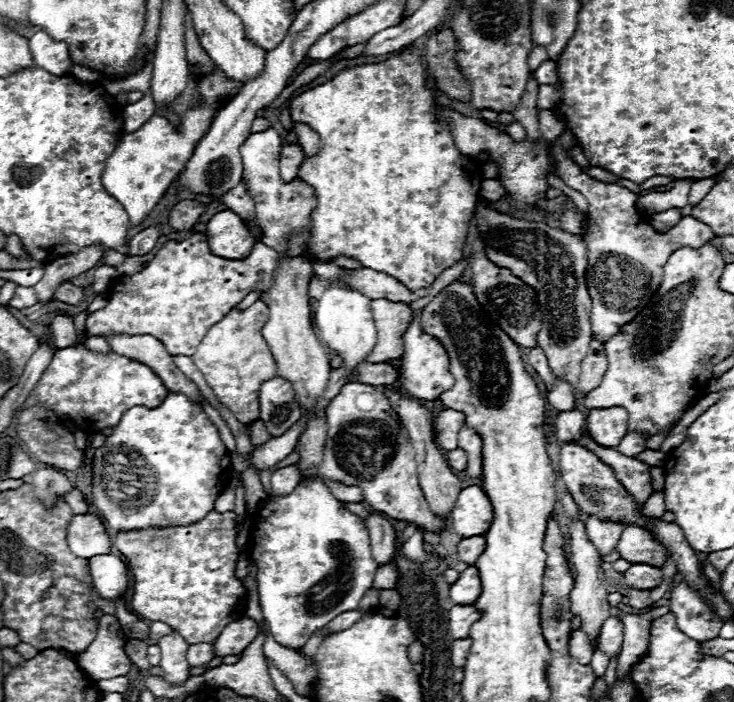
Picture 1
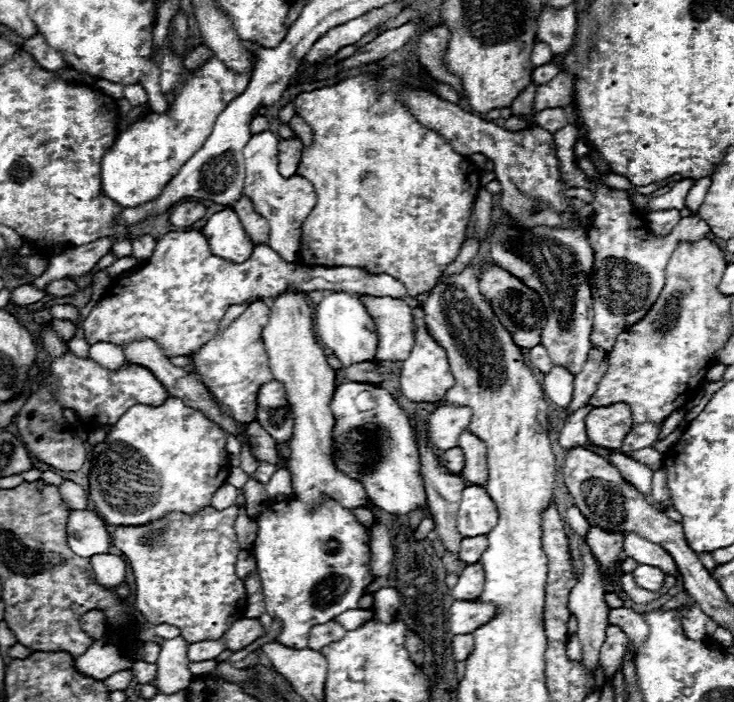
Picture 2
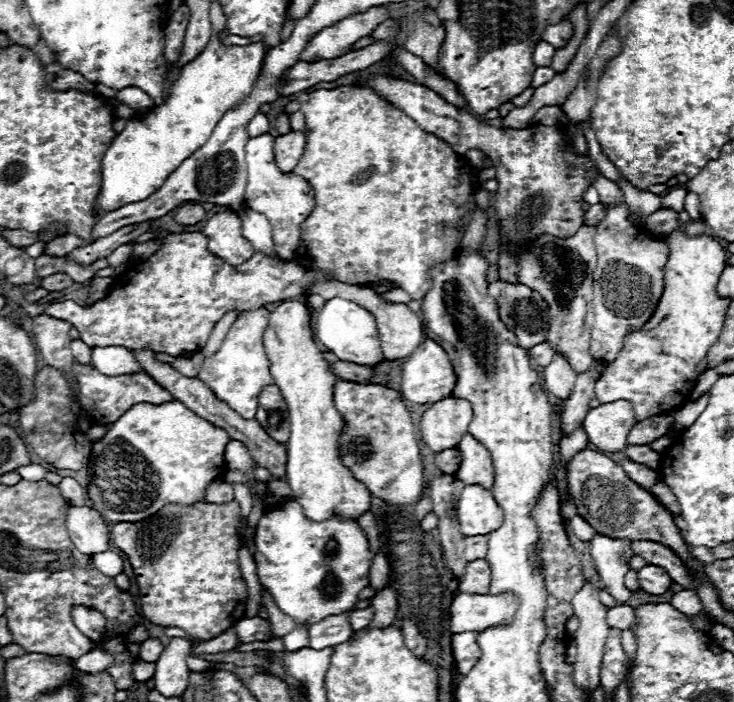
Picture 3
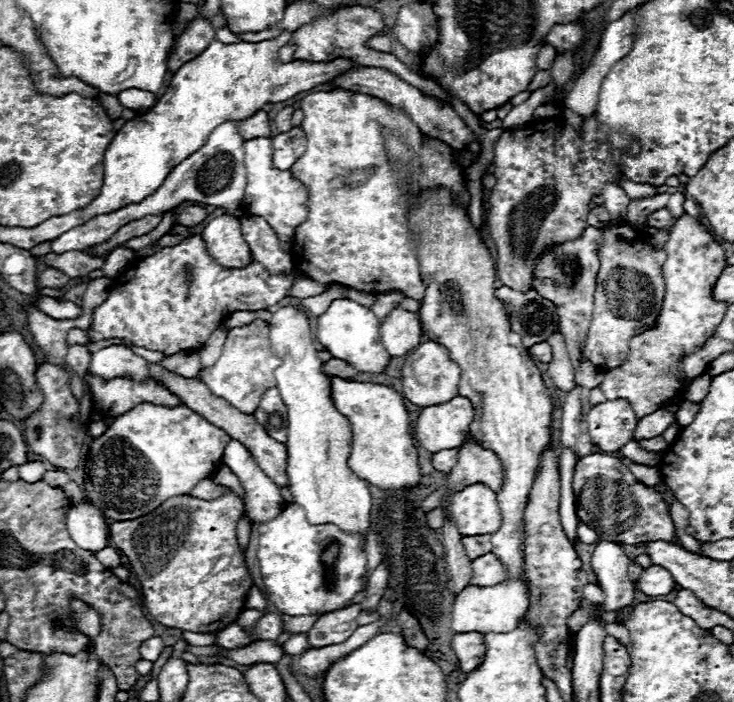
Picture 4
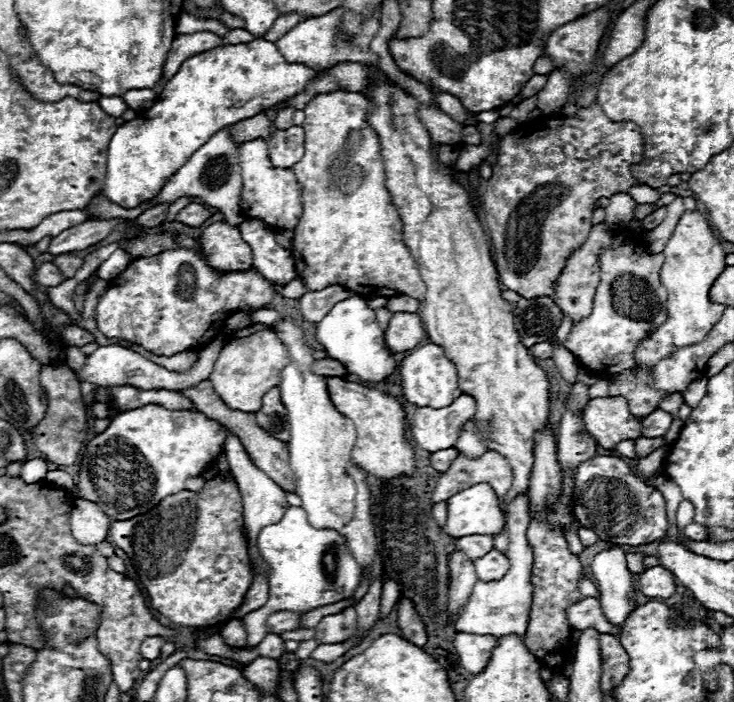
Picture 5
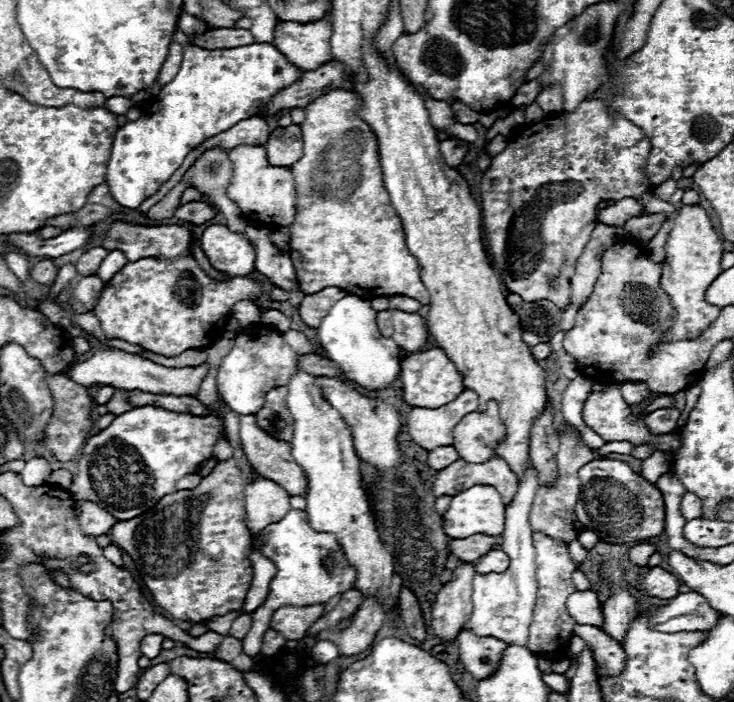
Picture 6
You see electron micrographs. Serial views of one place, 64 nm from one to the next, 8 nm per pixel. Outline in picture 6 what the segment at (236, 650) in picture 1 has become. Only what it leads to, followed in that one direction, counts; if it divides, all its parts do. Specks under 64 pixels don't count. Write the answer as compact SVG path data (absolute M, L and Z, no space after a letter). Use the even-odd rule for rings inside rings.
M324 604L310 606L282 606L274 612L270 628L280 632L286 640L300 640L306 630L324 614Z

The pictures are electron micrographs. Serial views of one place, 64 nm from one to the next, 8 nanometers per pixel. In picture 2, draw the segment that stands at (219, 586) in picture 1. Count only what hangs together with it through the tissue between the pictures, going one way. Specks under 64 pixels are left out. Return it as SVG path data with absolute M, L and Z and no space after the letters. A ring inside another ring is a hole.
M212 506L202 508L196 514L172 512L144 526L116 526L112 544L128 558L136 578L136 610L152 624L170 624L180 628L182 638L188 644L202 640L218 640L236 620L246 612L246 588L236 576L236 556L240 552L234 522L238 518L238 506L216 510Z

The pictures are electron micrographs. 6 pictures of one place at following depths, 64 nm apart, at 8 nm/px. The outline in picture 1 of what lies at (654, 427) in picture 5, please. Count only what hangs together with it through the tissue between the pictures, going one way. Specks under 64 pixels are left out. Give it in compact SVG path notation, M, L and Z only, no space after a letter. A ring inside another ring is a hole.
M628 432L628 434L622 438L620 446L616 446L616 450L622 452L622 454L626 454L626 456L632 456L632 458L634 458L634 456L640 454L642 450L646 450L646 442L648 442L648 438L650 438L650 434Z

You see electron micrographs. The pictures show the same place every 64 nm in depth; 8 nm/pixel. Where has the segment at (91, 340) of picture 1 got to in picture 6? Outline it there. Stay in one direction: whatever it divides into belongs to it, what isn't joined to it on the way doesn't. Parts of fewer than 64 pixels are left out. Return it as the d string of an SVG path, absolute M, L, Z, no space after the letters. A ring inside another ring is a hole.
M120 350L96 352L90 360L74 364L70 370L70 378L82 386L92 386L100 382L100 384L110 384L114 388L148 390L152 394L176 394L176 396L196 396L198 382L202 382L204 376L206 376L206 364L202 364L200 368L164 368L160 364L154 364L150 360Z

